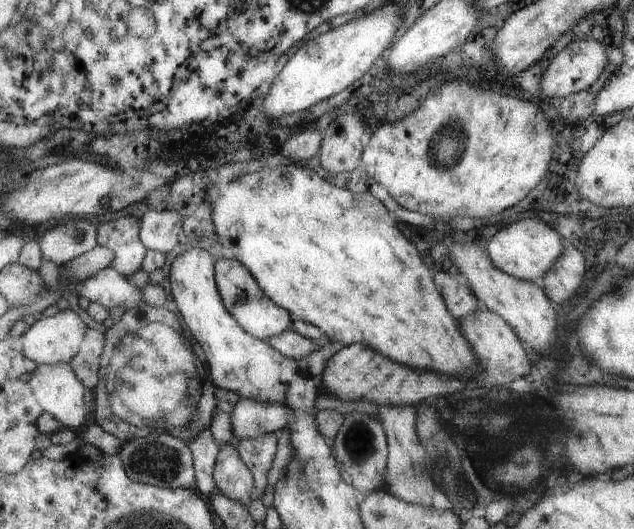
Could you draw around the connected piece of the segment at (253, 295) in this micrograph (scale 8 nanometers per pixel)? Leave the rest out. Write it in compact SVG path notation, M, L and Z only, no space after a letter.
M219 258L215 263L216 280L224 306L232 316L255 337L267 341L271 336L282 334L293 328L294 316L284 307L278 306L259 285L252 271L238 259Z

